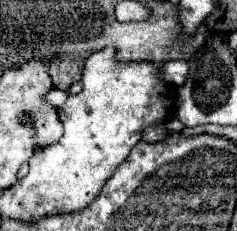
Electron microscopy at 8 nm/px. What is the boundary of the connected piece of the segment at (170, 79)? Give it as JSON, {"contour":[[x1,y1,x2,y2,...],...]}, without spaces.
{"contour":[[172,60,172,62,166,62,162,66,162,72,164,72,164,80,172,86,182,86,188,78,188,64,182,62,182,60]]}

